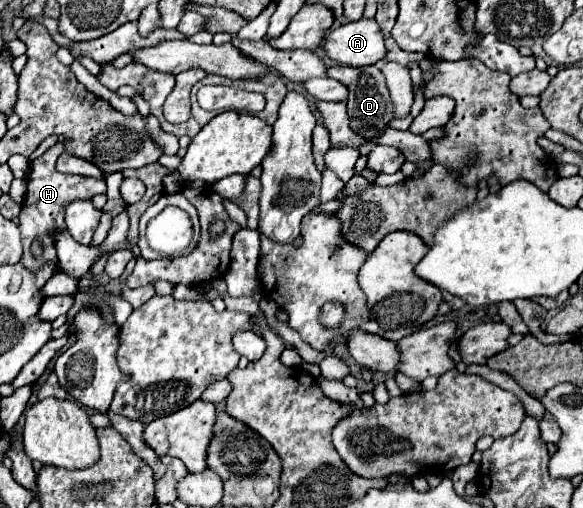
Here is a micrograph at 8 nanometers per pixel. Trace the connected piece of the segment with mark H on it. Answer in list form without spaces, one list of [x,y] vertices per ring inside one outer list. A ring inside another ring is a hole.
[[[56,143],[50,149],[46,149],[40,157],[32,159],[30,163],[30,171],[26,177],[26,199],[22,203],[22,211],[20,211],[20,233],[22,233],[22,245],[24,245],[24,255],[20,259],[20,263],[28,269],[28,271],[36,271],[48,263],[56,265],[58,257],[56,257],[56,245],[54,245],[54,233],[64,231],[66,223],[64,223],[64,211],[72,201],[86,201],[92,199],[98,193],[106,193],[106,183],[104,179],[100,179],[100,183],[90,183],[88,177],[76,177],[76,175],[64,175],[56,171],[56,159],[64,153],[64,143]],[[34,239],[42,239],[44,245],[44,255],[40,259],[32,259],[30,255],[30,245]]]

